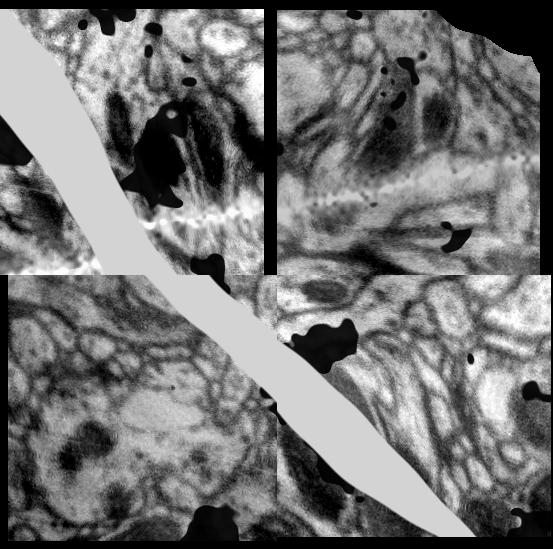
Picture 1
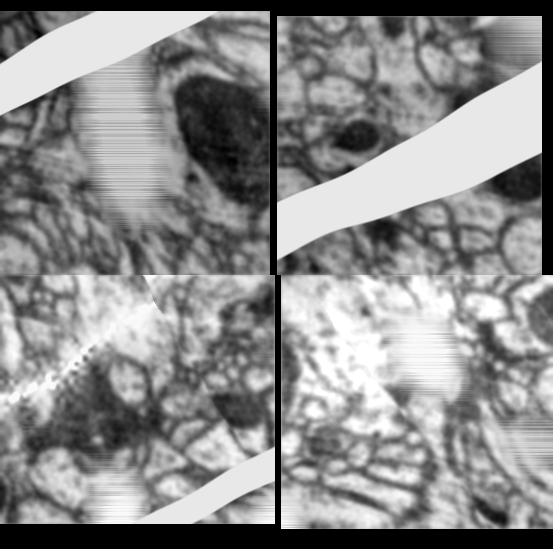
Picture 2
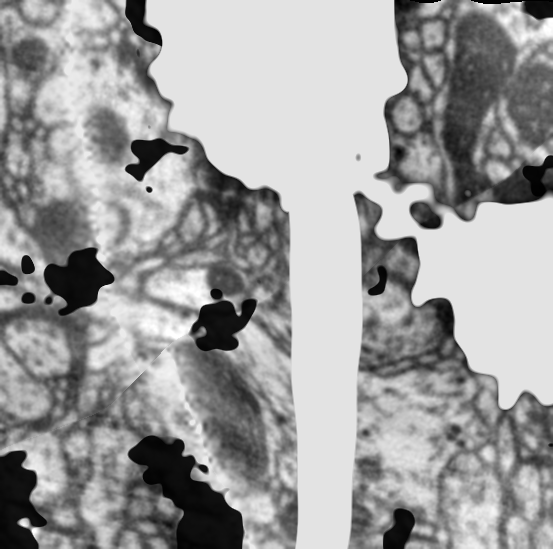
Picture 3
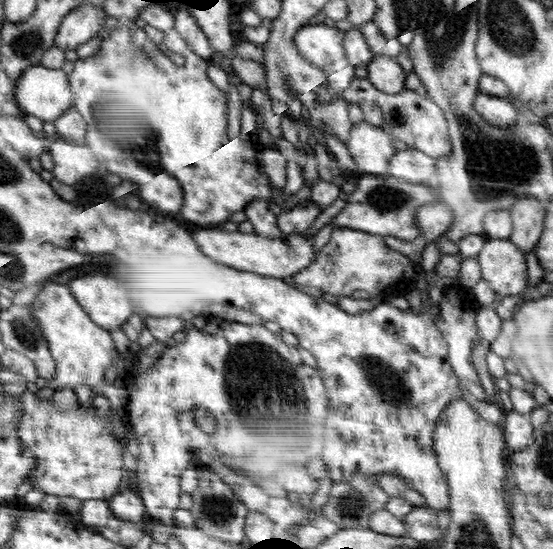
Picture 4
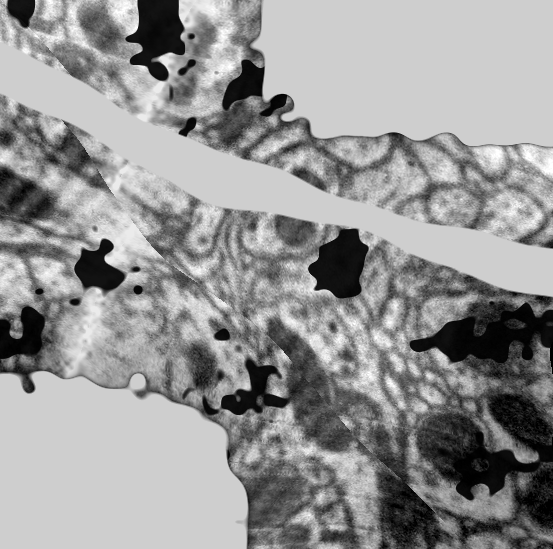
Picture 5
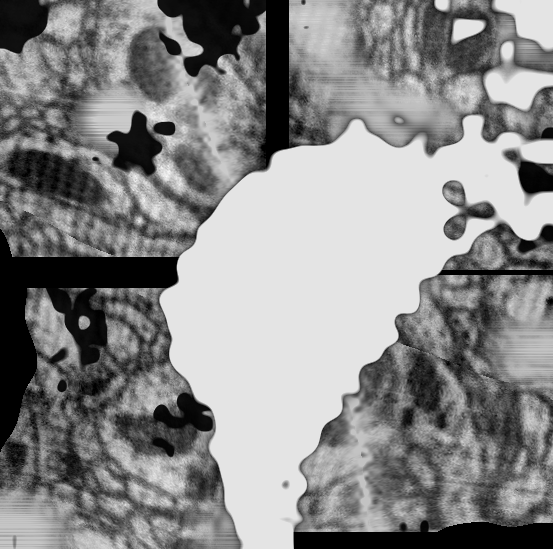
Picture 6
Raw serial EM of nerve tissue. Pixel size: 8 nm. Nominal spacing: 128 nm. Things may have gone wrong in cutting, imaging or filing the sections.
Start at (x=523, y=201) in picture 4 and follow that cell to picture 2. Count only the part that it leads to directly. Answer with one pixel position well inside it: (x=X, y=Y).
(x=488, y=267)

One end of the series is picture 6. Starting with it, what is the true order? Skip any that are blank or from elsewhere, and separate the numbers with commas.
6, 1, 5, 4, 3, 2

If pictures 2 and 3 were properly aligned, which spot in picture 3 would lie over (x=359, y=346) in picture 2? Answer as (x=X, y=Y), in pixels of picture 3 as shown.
(x=403, y=435)

